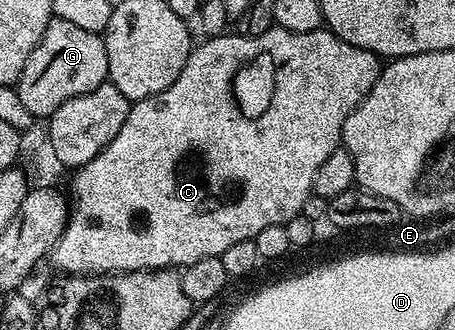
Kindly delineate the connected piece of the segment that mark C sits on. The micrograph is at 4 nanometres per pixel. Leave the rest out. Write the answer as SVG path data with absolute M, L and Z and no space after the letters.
M273 27L270 31L266 31L257 37L242 37L239 35L221 35L219 37L208 37L204 42L197 44L193 48L192 56L186 59L186 67L182 67L182 71L178 75L178 79L174 79L174 83L170 83L170 87L166 87L166 91L162 91L158 95L150 95L146 99L135 102L129 108L126 115L126 123L122 123L122 131L118 131L118 135L114 135L114 139L110 139L110 143L98 155L94 155L94 159L90 159L90 163L80 166L71 174L72 176L72 193L70 192L70 212L68 222L64 228L64 234L58 239L58 243L52 249L50 261L53 261L64 275L103 275L105 273L133 273L139 269L171 269L173 267L183 267L190 263L198 263L198 259L206 259L207 257L220 257L222 251L226 251L226 247L230 247L234 243L242 243L243 241L251 241L258 235L258 231L263 231L265 227L274 227L275 225L287 225L288 220L292 217L301 216L306 199L313 196L312 184L314 183L314 175L318 172L318 167L322 167L322 162L335 149L341 148L342 138L344 136L344 124L346 119L355 109L362 103L362 99L374 87L374 83L380 78L382 68L381 58L376 54L366 51L362 47L354 47L354 43L346 43L346 39L342 39L338 35L334 35L331 29L321 27L314 31L306 31L305 33L295 33L294 31L286 31L279 27Z

